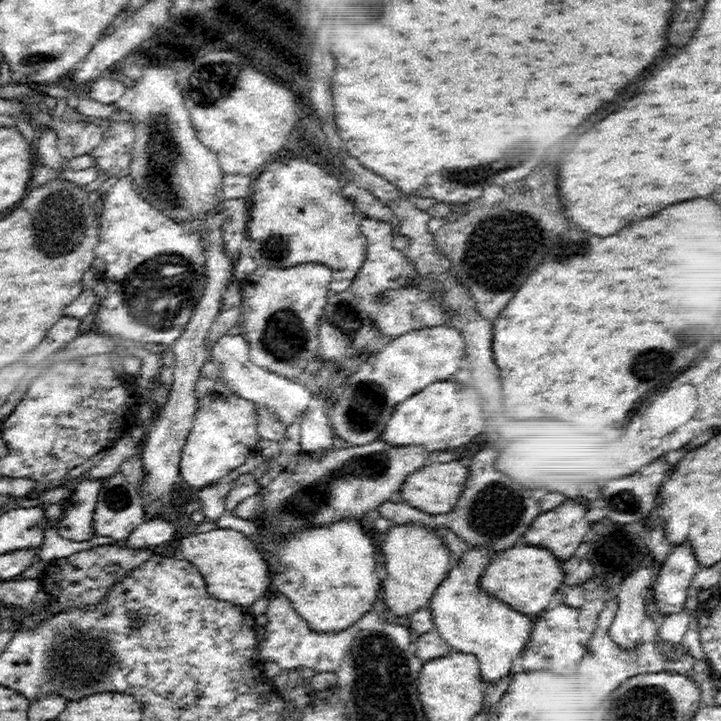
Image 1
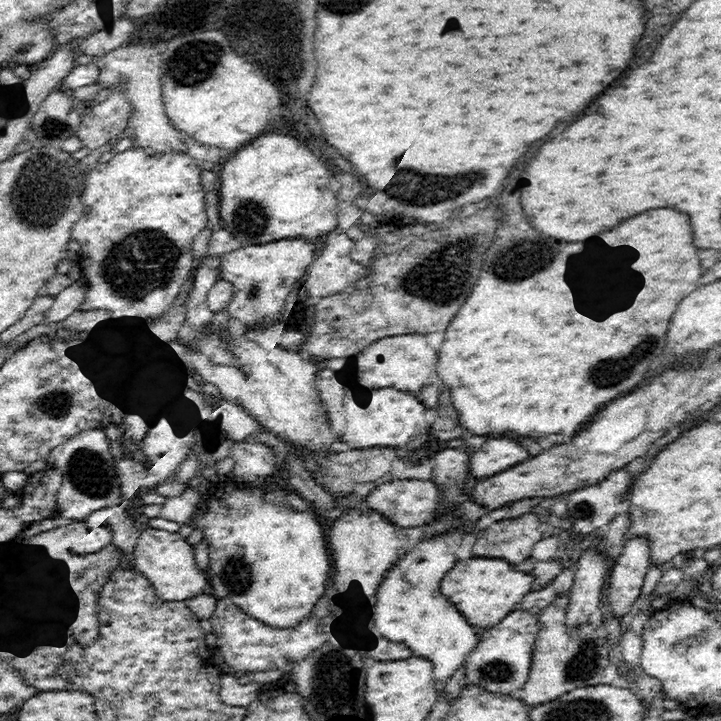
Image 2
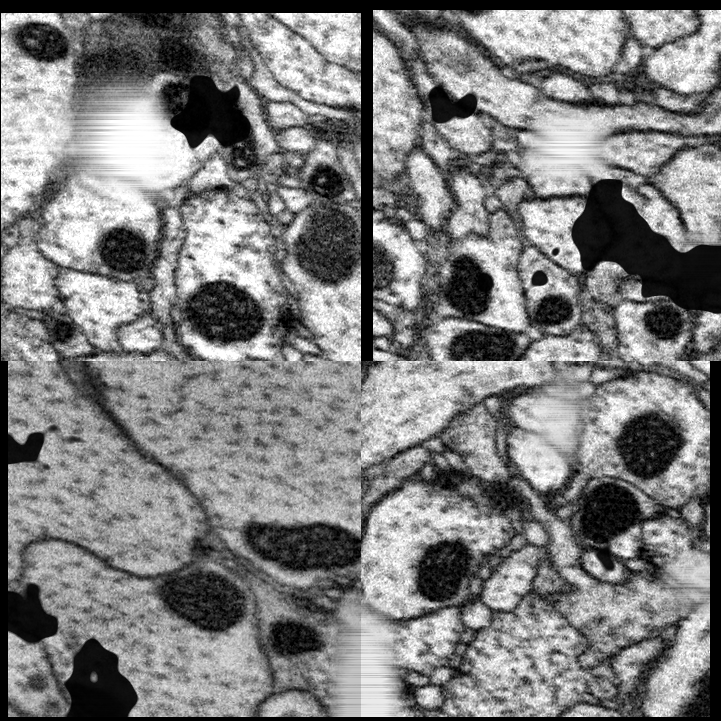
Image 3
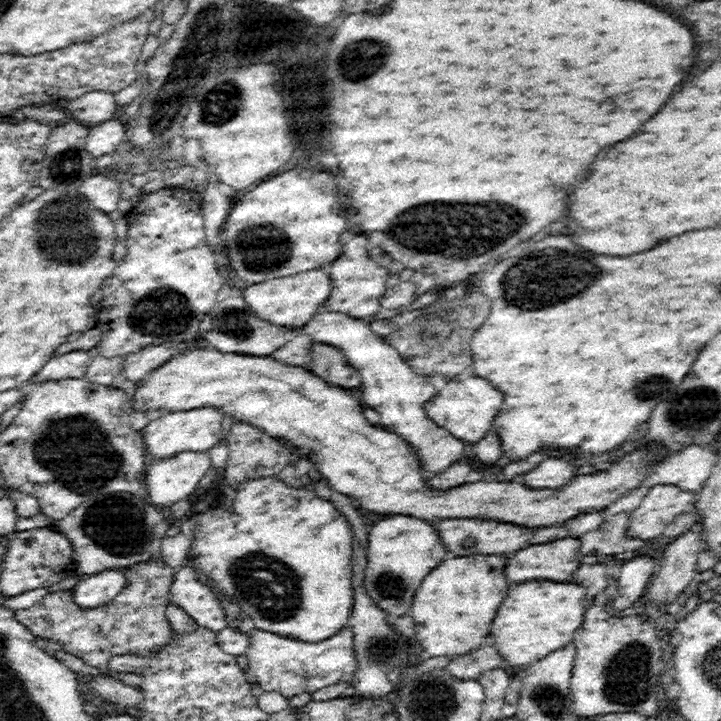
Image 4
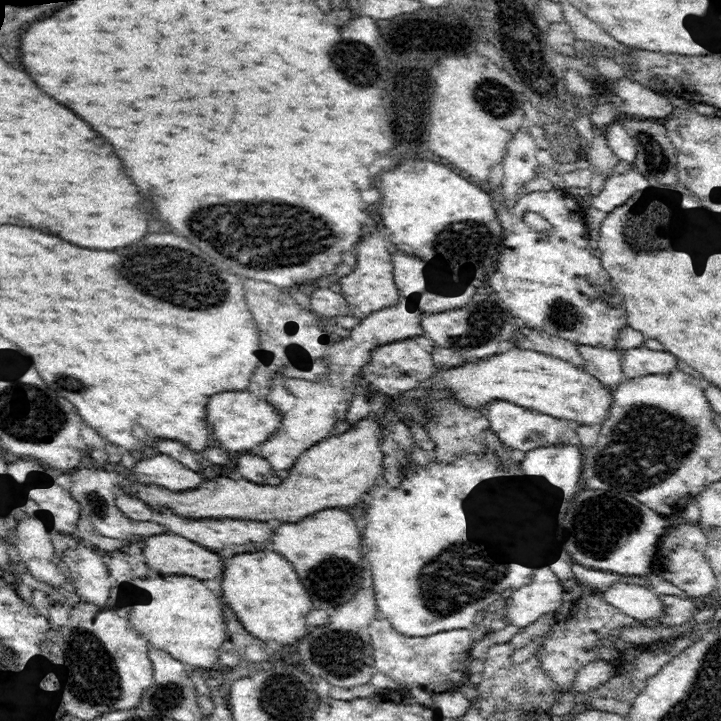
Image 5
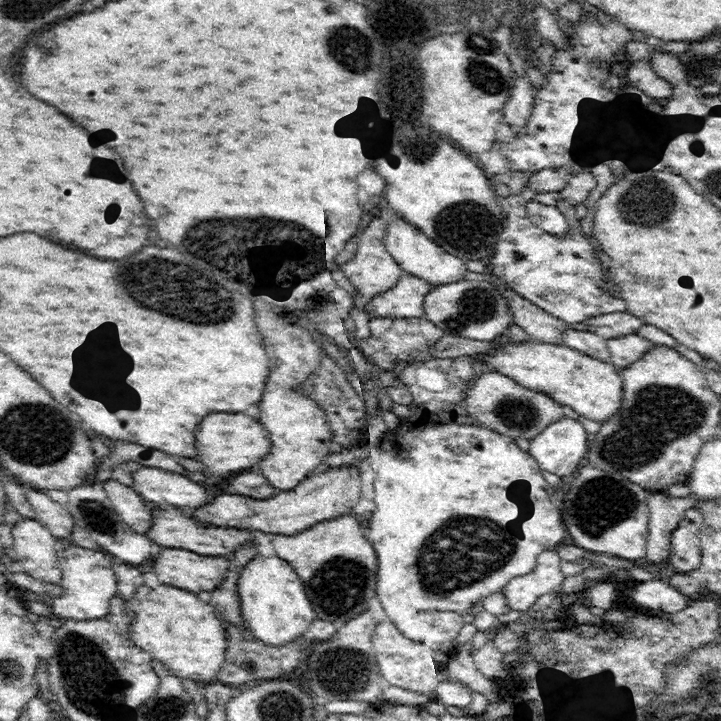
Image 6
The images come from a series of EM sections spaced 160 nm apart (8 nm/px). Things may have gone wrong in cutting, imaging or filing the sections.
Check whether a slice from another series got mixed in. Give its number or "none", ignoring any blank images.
none

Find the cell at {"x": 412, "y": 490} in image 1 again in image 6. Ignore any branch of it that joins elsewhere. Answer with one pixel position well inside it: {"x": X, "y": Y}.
{"x": 171, "y": 529}

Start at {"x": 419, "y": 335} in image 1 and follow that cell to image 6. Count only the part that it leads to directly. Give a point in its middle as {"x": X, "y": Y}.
{"x": 226, "y": 443}

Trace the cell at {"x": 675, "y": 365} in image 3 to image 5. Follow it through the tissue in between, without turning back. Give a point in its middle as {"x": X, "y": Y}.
{"x": 640, "y": 361}

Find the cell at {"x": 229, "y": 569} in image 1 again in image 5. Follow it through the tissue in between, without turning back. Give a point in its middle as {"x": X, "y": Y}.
{"x": 544, "y": 594}

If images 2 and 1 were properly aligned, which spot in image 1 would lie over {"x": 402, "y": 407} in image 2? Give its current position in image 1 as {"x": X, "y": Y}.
{"x": 446, "y": 398}

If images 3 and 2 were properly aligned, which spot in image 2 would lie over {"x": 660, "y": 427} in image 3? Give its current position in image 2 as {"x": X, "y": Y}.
{"x": 46, "y": 384}

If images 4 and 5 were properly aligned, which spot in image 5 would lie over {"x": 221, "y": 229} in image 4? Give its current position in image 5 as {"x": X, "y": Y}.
{"x": 499, "y": 229}

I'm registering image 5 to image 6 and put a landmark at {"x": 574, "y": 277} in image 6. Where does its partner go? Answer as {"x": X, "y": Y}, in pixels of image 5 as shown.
{"x": 577, "y": 292}

